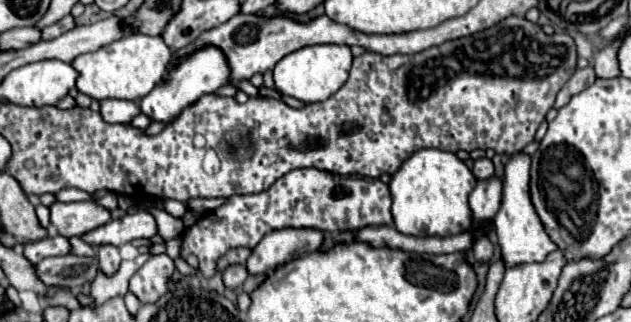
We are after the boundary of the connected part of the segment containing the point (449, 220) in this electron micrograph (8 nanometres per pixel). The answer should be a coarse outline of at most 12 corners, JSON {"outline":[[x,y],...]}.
{"outline":[[414,152],[390,180],[396,228],[470,228],[476,182],[452,152]]}

